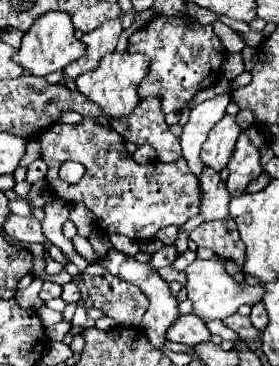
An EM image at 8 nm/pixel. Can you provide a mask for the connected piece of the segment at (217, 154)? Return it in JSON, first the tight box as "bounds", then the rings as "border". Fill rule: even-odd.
{"bounds":[201,114,241,172],"border":[[[225,114],[223,120],[219,120],[215,124],[215,128],[209,132],[209,136],[201,148],[203,164],[221,172],[233,154],[239,134],[241,134],[241,128],[235,124],[235,116]]]}

